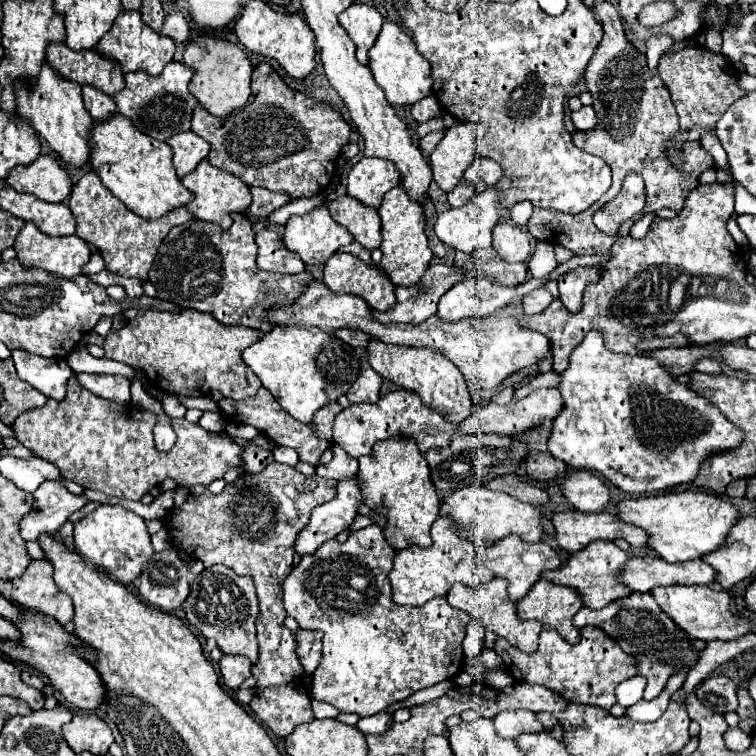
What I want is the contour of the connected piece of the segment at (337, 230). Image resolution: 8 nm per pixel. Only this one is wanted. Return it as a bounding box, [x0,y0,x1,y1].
[284,191,354,265]

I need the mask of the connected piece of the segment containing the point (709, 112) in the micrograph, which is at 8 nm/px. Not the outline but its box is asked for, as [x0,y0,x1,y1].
[658,47,746,167]

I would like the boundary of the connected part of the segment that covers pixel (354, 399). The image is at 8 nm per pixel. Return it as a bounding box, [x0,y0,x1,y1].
[346,357,382,403]

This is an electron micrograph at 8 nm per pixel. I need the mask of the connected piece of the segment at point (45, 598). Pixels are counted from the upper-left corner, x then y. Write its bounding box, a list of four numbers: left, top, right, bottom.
[12,559,74,625]

